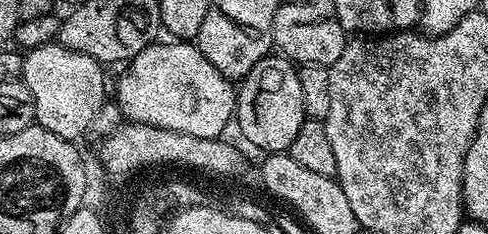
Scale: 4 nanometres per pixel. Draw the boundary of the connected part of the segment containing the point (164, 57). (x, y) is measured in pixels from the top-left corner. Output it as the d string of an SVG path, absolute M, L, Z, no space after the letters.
M175 39L167 42L169 45L160 45L161 43L153 43L147 45L142 52L134 55L131 61L127 62L124 74L120 77L120 82L116 85L116 94L114 100L118 106L119 112L124 113L129 122L138 125L153 125L154 127L166 127L167 129L182 129L190 135L198 135L199 137L220 137L223 134L223 129L233 124L236 116L236 95L238 92L237 86L233 84L229 78L222 75L222 71L218 71L218 67L214 67L214 63L210 63L210 59L206 59L206 55L202 55L202 51L196 48L195 44L187 41L178 41Z

